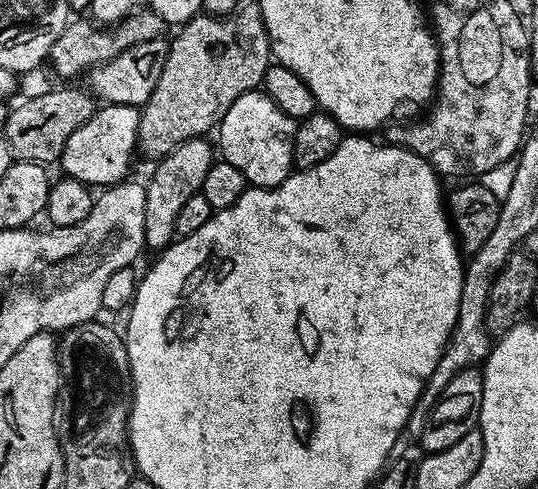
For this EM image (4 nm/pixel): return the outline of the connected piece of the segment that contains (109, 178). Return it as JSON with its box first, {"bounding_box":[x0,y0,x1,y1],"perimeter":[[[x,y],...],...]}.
{"bounding_box":[59,103,141,189],"perimeter":[[[110,103],[101,105],[93,112],[93,116],[71,137],[67,137],[67,145],[63,145],[63,153],[59,160],[64,174],[71,179],[78,179],[80,183],[93,189],[108,189],[115,183],[120,183],[126,178],[129,166],[133,163],[133,151],[138,150],[137,134],[141,112],[131,105]]]}

